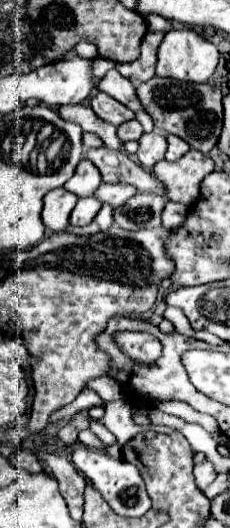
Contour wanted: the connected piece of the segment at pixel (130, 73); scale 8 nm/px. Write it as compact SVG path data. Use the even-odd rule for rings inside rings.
M149 32L145 38L143 38L143 44L141 44L141 56L135 60L135 62L129 62L129 64L117 64L115 68L125 76L129 78L131 82L145 82L145 80L151 80L155 76L155 64L157 64L157 48L163 40L165 32Z

